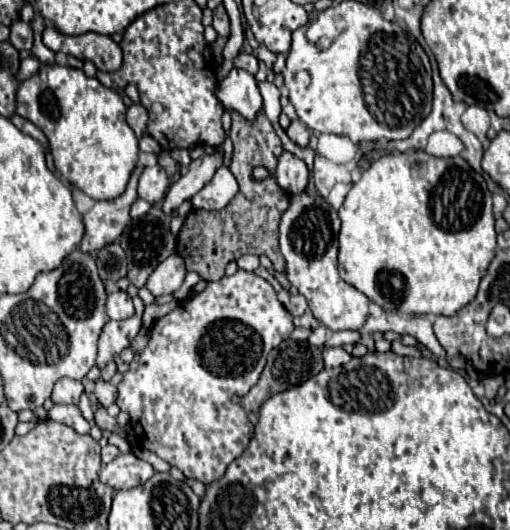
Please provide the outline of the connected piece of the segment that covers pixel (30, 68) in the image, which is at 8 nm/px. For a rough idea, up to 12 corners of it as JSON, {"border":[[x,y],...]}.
{"border":[[33,56],[21,60],[17,80],[31,78],[41,62]]}

